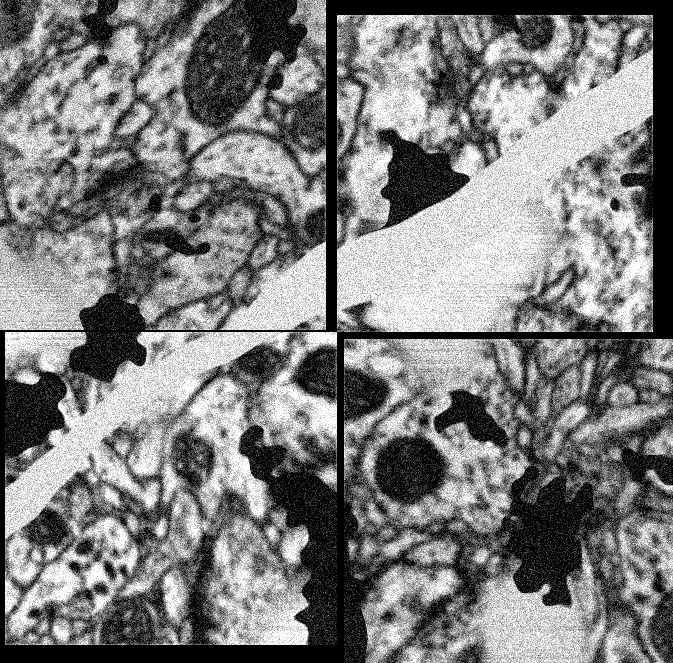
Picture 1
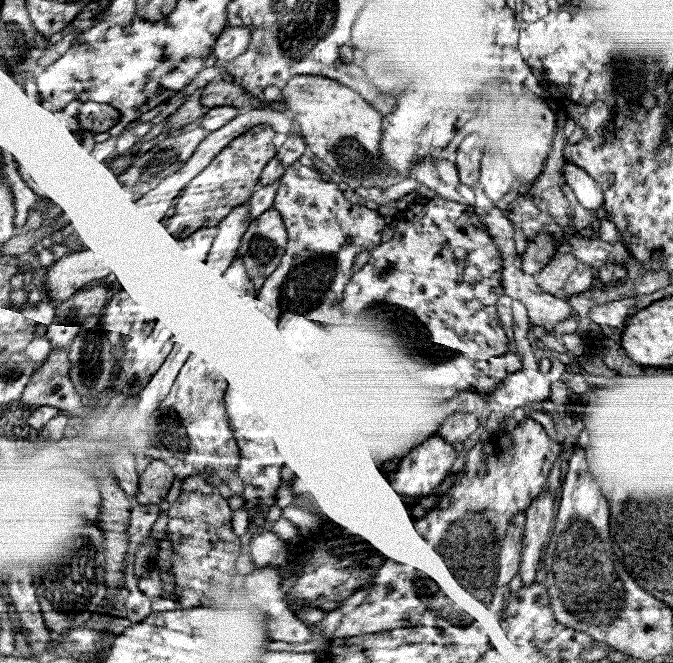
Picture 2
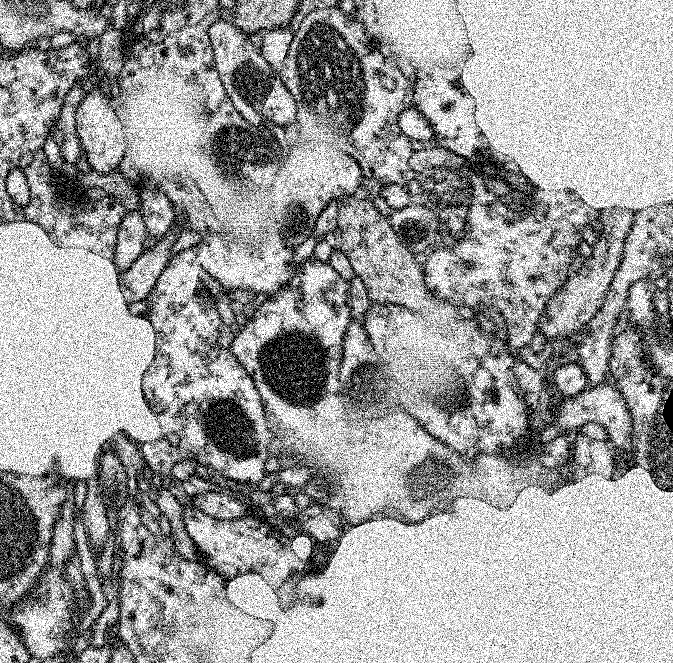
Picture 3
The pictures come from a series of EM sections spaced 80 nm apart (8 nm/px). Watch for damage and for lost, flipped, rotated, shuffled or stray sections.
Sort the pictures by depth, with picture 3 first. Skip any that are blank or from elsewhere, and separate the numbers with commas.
3, 1, 2

